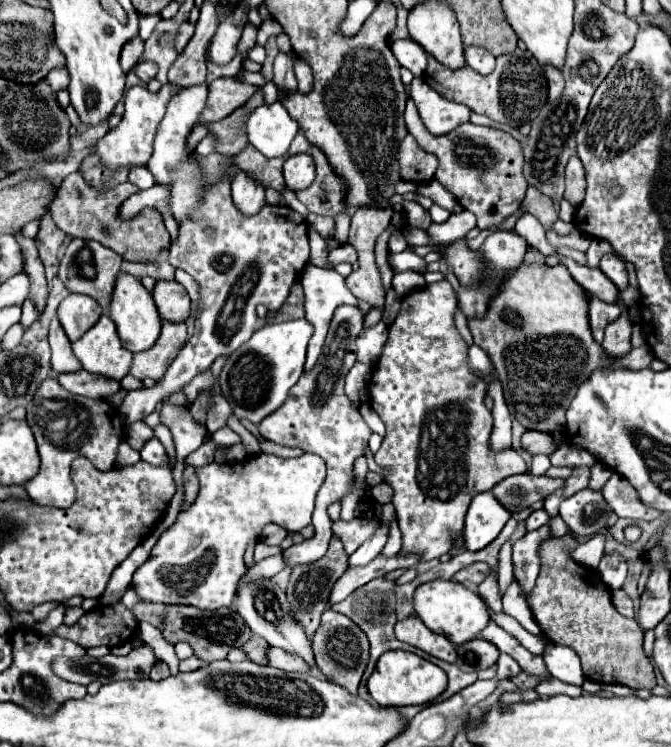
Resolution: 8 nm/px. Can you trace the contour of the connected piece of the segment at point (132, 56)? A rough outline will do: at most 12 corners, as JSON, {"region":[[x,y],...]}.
{"region":[[139,36],[121,50],[121,66],[127,74],[143,54]]}

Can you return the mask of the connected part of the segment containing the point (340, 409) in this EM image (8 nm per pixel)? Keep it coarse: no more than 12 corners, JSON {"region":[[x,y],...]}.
{"region":[[363,310],[333,314],[323,352],[259,424],[281,446],[317,454],[317,556],[329,514],[355,488],[371,436],[343,384]]}

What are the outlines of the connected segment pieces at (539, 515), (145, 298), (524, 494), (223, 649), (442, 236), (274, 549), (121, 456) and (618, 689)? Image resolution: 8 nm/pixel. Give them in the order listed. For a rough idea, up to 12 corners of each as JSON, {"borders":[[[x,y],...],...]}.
{"borders":[[[543,508],[533,510],[525,520],[527,532],[547,522],[547,512]],[[117,276],[109,316],[123,346],[149,350],[161,336],[151,292]],[[515,474],[493,486],[511,512],[565,486],[563,478]],[[167,606],[163,636],[201,662],[251,638],[231,608]],[[469,210],[451,214],[447,222],[427,229],[431,245],[459,240],[475,228]],[[263,542],[255,546],[255,562],[275,556],[281,546],[269,546]],[[126,441],[119,445],[117,466],[131,466],[139,462],[139,452]],[[602,684],[601,690],[615,696],[635,696],[633,688]]]}

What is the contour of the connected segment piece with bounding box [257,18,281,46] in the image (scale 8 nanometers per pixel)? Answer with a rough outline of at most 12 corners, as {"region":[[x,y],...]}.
{"region":[[267,18],[257,34],[257,46],[263,46],[269,36],[277,36],[281,26]]}

